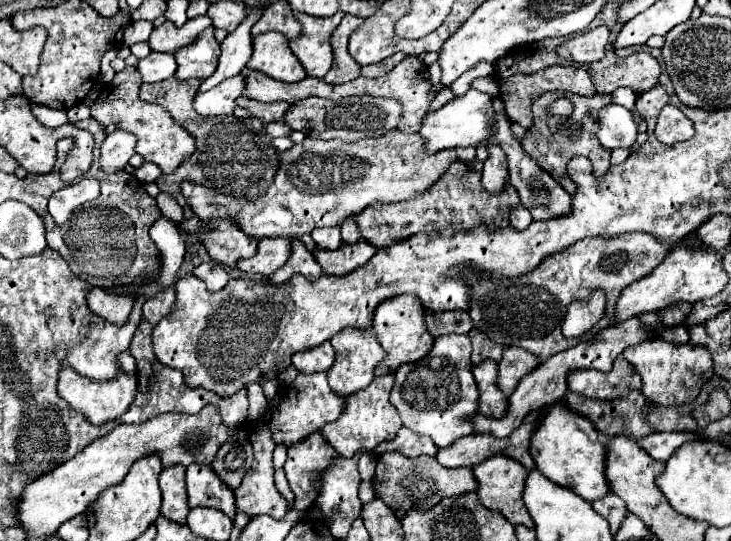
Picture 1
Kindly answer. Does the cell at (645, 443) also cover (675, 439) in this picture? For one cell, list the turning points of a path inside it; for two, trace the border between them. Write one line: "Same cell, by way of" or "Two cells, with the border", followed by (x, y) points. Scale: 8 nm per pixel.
Same cell, by way of (663, 436)

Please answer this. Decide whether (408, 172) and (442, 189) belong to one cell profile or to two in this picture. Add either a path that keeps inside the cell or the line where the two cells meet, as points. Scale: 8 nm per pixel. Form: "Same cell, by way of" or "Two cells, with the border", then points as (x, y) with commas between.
Two cells, with the border (415, 198), (419, 194), (424, 193), (426, 189), (429, 189), (429, 186), (432, 186), (441, 177), (441, 174), (445, 173), (446, 169)

